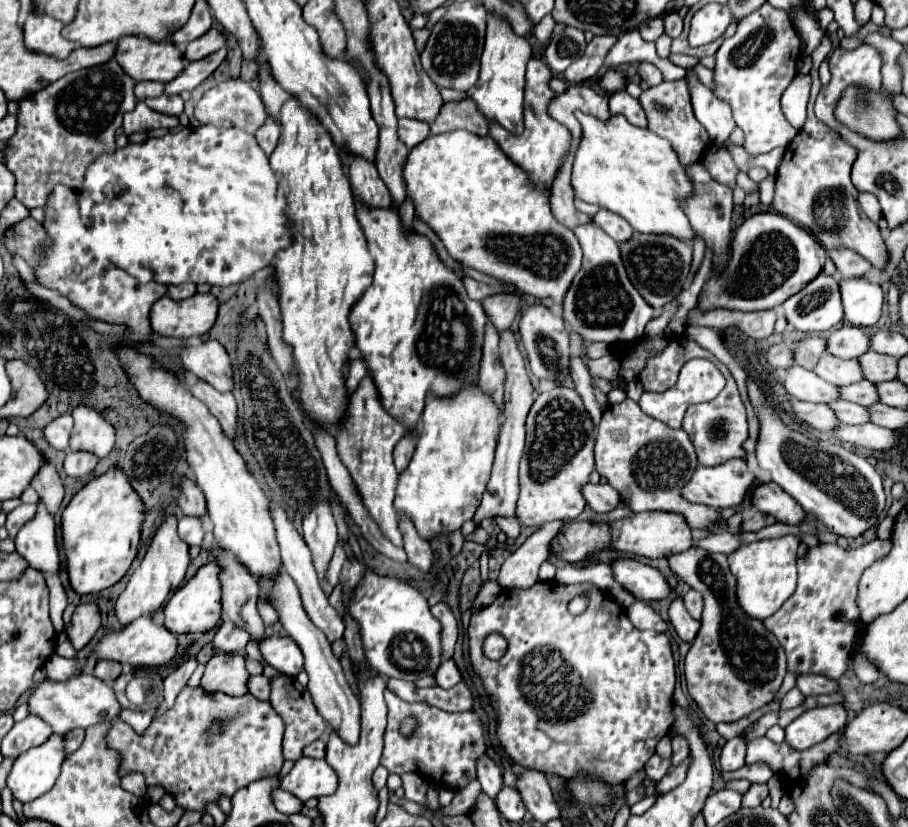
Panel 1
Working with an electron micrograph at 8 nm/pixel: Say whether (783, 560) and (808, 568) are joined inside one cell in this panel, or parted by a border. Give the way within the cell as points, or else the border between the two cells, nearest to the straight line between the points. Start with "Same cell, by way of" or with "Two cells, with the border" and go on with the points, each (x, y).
Two cells, with the border (762, 622), (779, 611), (785, 604), (785, 601), (795, 594), (798, 581), (798, 558)

